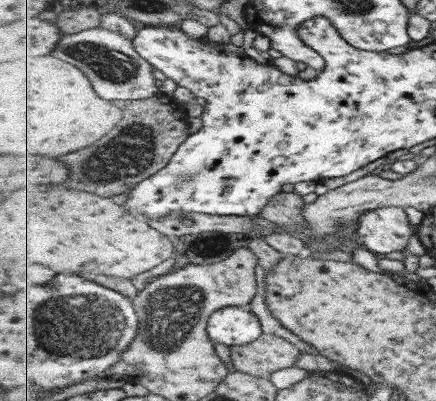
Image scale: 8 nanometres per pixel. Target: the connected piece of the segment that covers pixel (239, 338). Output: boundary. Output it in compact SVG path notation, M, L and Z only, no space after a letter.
M240 306L222 308L212 313L209 337L226 345L239 346L252 343L263 336L263 325L252 309Z

